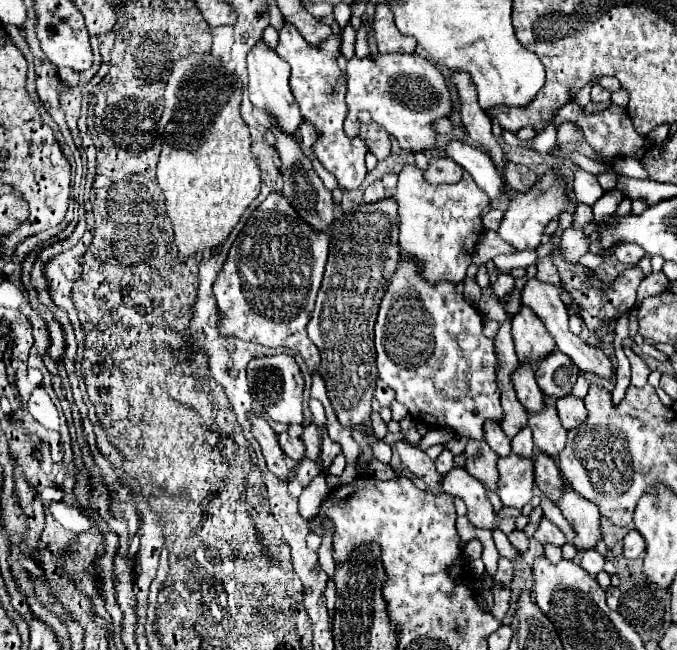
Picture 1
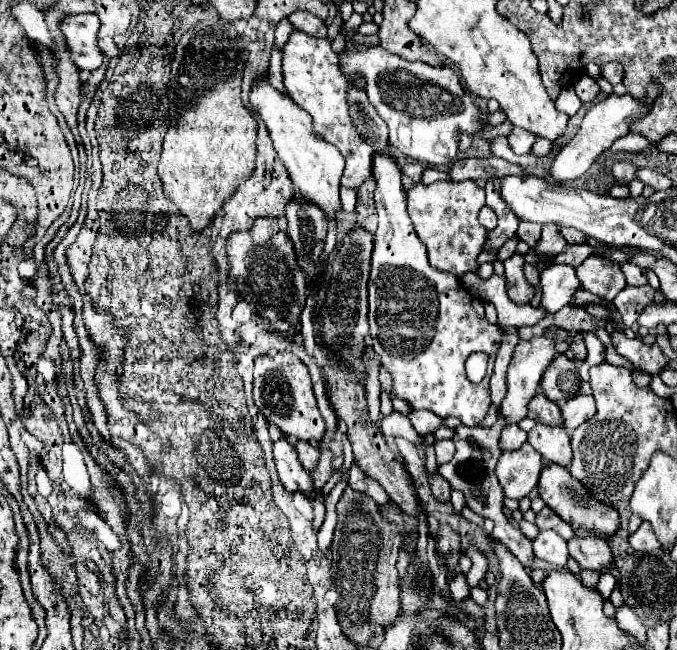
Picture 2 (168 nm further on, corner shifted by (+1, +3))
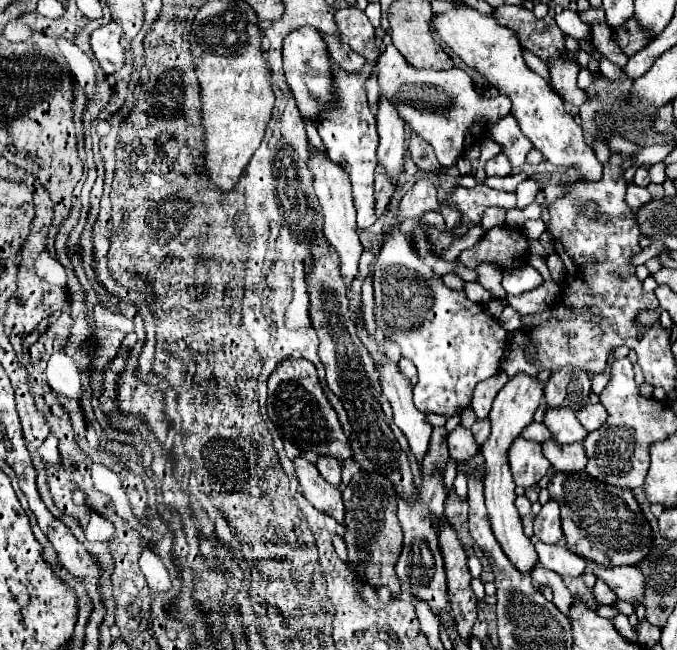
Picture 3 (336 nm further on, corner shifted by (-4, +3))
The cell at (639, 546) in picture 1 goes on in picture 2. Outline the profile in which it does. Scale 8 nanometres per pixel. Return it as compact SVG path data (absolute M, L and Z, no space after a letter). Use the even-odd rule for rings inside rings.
M643 521L641 527L629 537L629 545L631 545L635 551L643 551L643 553L655 551L655 549L661 547L661 545L657 543L657 539L655 539L655 533L653 533L651 525L649 525L647 521Z

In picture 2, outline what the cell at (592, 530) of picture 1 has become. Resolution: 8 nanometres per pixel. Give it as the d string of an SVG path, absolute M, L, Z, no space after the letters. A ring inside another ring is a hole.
M597 533L573 535L569 539L569 555L581 565L581 569L601 571L605 565L613 563L605 537L599 537Z

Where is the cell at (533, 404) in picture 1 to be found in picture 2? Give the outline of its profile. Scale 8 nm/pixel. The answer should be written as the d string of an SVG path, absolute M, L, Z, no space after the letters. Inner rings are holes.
M541 391L533 397L533 401L527 407L529 407L529 417L535 419L537 423L549 423L549 425L561 425L563 423L557 403L549 401Z

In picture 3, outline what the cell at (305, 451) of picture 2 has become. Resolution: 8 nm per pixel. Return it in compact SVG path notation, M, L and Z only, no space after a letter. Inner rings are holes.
M320 457L316 467L330 485L334 485L334 487L342 485L342 463L338 463L334 457Z

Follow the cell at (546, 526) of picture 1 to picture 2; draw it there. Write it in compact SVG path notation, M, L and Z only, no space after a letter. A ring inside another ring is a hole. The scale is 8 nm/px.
M541 531L537 535L537 539L533 541L533 553L539 559L549 561L555 567L565 567L567 559L569 559L569 551L567 551L567 541L557 535L557 531Z

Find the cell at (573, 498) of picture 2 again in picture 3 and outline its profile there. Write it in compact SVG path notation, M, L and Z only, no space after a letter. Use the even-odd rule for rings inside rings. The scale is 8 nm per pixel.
M554 473L548 483L550 497L560 503L562 533L566 547L598 565L632 565L636 567L646 559L652 549L652 529L632 493L632 489L604 485L604 491L598 489L596 481L580 473Z

